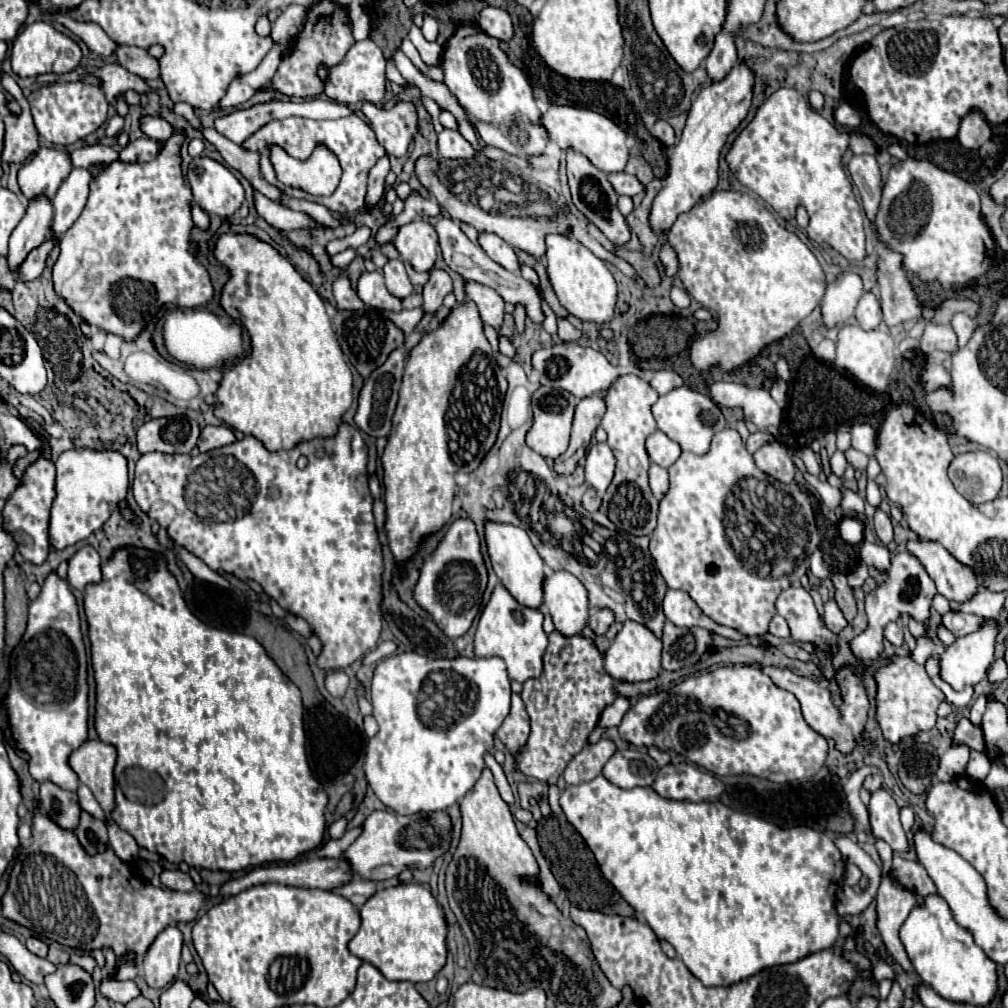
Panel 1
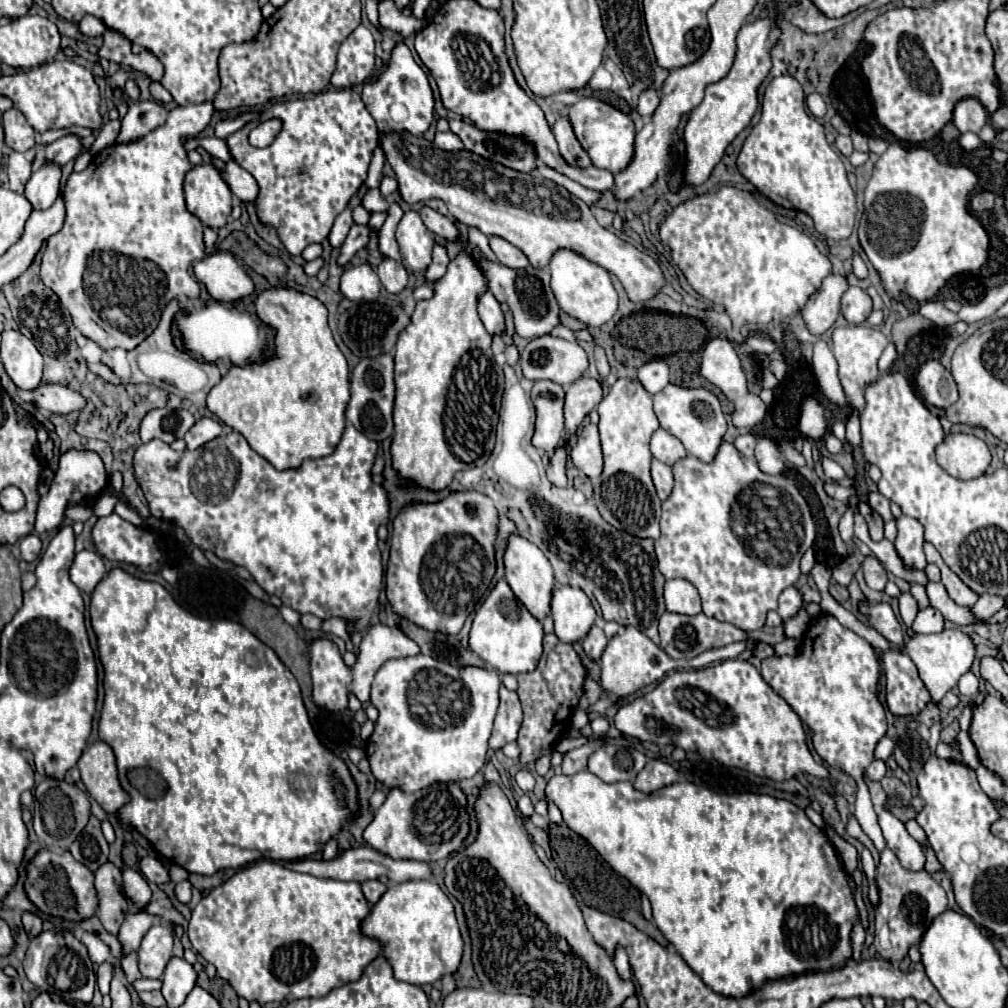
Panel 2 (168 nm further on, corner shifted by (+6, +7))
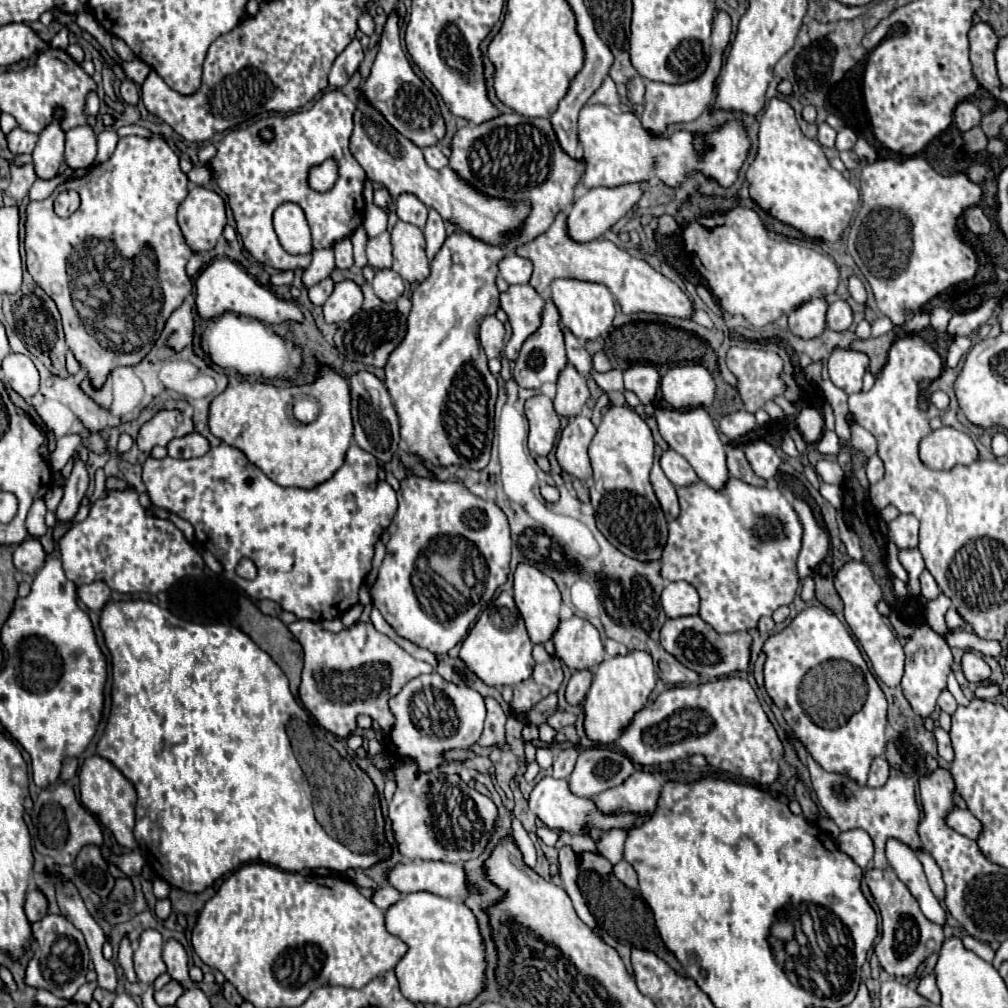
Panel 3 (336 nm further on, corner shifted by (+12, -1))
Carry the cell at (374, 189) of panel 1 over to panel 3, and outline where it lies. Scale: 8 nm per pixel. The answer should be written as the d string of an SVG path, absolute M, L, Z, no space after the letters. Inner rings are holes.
M327 247L327 249L321 249L321 251L313 251L313 261L303 273L305 287L311 287L311 285L319 283L327 275L331 275L333 269L335 269L335 249L333 247Z

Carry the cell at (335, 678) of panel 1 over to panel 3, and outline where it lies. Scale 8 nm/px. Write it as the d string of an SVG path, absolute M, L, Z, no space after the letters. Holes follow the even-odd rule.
M295 621L289 631L299 639L303 647L303 675L299 687L299 699L305 709L339 739L347 739L357 727L357 715L369 715L389 733L393 727L393 715L389 715L387 699L395 695L409 679L431 673L433 667L425 661L411 657L405 649L393 643L387 635L379 633L373 623L357 621L351 629L341 633L323 631L315 621Z

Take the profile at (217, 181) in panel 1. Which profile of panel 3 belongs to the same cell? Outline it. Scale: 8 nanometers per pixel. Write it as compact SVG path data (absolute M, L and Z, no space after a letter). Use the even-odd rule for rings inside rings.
M195 185L181 201L177 221L191 249L205 253L215 247L227 223L225 201L215 191Z

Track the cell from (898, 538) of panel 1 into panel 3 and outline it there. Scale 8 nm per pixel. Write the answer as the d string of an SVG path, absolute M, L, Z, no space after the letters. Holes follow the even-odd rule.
M943 591L939 593L937 599L933 599L933 601L929 601L929 603L925 605L927 623L929 623L929 627L931 627L935 633L939 633L939 635L943 635L943 633L947 631L945 613L947 613L949 607L951 607L951 599L949 599Z

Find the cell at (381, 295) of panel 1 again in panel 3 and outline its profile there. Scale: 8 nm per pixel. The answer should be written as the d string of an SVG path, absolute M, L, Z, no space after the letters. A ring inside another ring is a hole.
M339 281L335 285L335 291L331 293L331 297L325 301L323 305L323 313L325 313L325 321L327 323L341 323L341 321L349 321L363 305L363 291L361 287L351 281Z

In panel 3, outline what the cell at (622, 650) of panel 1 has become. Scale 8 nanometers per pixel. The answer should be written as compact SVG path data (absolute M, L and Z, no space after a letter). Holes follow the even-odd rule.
M631 651L627 655L607 657L595 669L591 689L585 699L585 731L587 737L601 745L611 745L617 741L621 731L629 725L629 719L647 703L651 691L655 689L657 673L653 659L645 651Z

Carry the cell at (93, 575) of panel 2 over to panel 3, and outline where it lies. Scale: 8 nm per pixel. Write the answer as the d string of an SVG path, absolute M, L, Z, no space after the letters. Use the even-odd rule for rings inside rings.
M93 581L87 585L79 585L77 595L91 611L99 613L103 609L103 605L107 603L107 599L111 597L111 589L105 581Z

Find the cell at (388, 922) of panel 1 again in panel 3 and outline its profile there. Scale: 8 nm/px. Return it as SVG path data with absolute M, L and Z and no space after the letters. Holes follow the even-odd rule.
M417 891L403 895L385 911L385 929L409 947L395 965L399 989L407 999L413 1003L459 1007L477 997L483 987L485 953L471 909L445 897Z

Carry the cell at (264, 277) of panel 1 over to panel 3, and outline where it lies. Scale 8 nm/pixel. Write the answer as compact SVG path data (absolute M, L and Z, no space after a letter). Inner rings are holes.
M319 363L315 381L307 385L283 389L277 385L239 383L227 387L211 401L209 429L227 445L241 449L247 459L277 485L311 489L343 465L345 451L353 439L349 383L325 363ZM297 395L311 395L319 401L321 411L313 423L301 423L293 417L291 403Z

